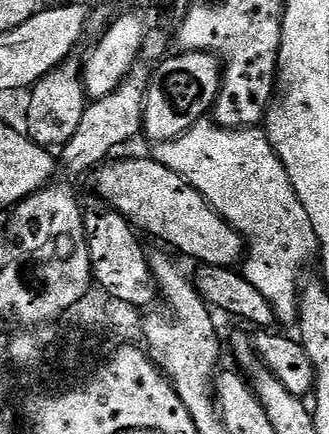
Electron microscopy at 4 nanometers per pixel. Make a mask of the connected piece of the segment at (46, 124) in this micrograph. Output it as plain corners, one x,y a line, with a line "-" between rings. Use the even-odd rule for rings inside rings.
75,58
64,60
50,74
42,76
30,89
29,95
31,101
27,104
25,135
35,144
40,144
48,150
55,150
67,144
76,133
82,115
89,105
89,97
83,90
80,61
75,61

